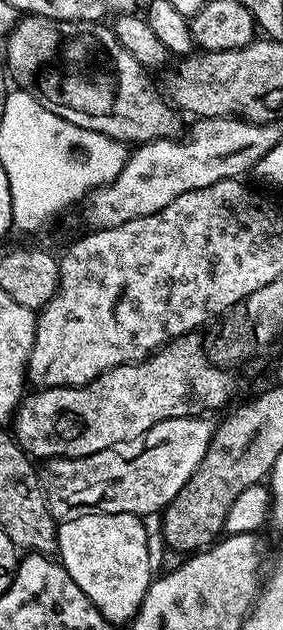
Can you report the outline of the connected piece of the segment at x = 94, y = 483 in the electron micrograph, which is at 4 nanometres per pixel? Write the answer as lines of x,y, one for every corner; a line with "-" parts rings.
185,416
184,418
168,418
164,422
156,422
140,438
132,438
128,442
116,442
116,446
108,446
108,450
96,450
96,454
87,456
56,456
41,465
40,475
42,489
48,502
48,510
55,521
71,520
89,512
131,512
133,516
149,517
149,512
161,513
167,504
173,502
176,494
184,490
188,478
200,466
204,454
214,437
215,421
206,416

